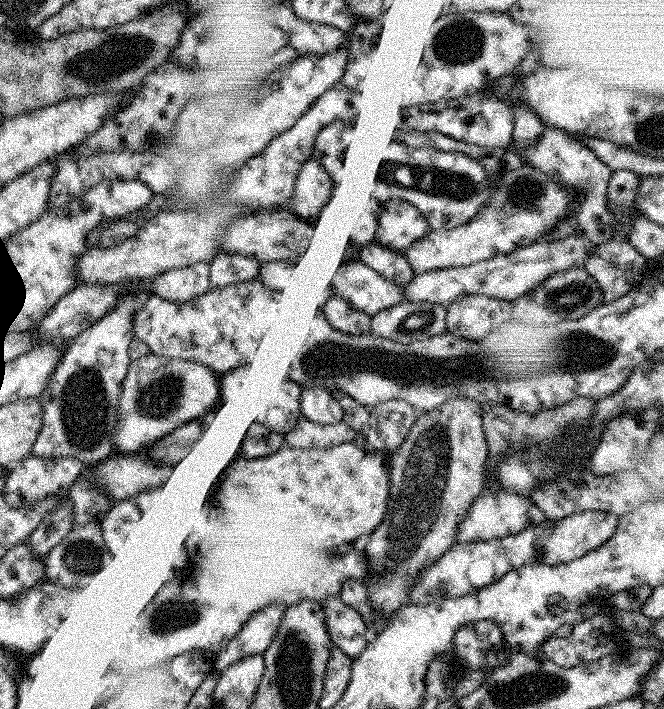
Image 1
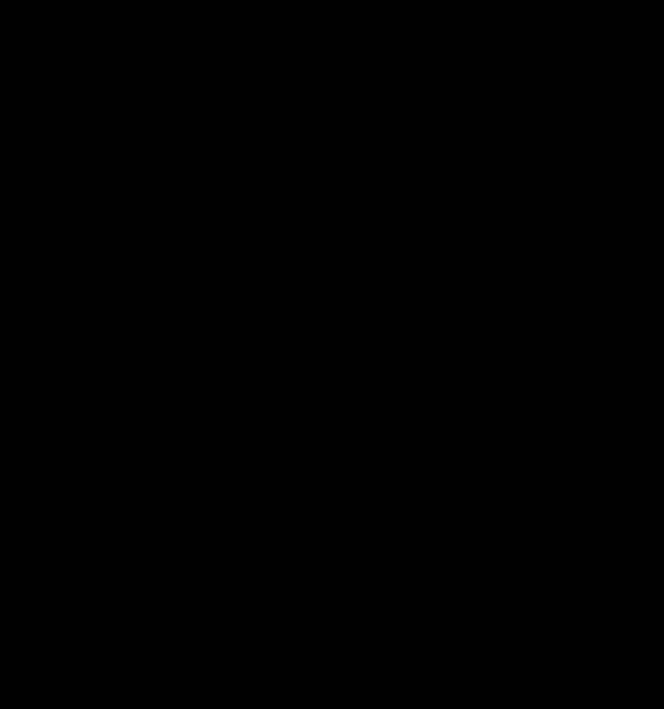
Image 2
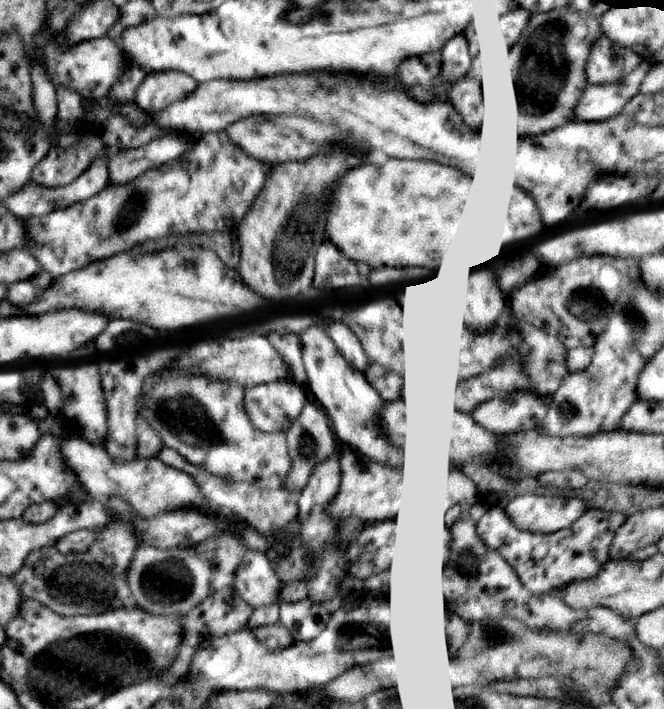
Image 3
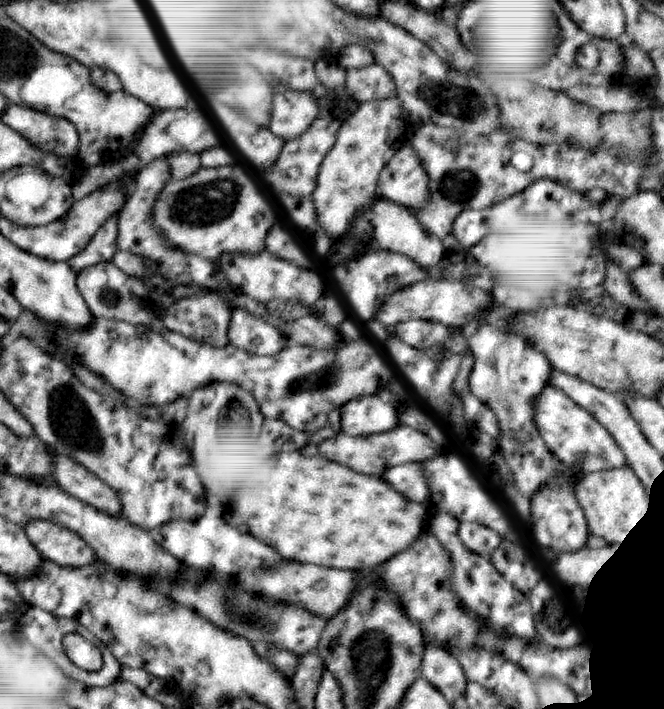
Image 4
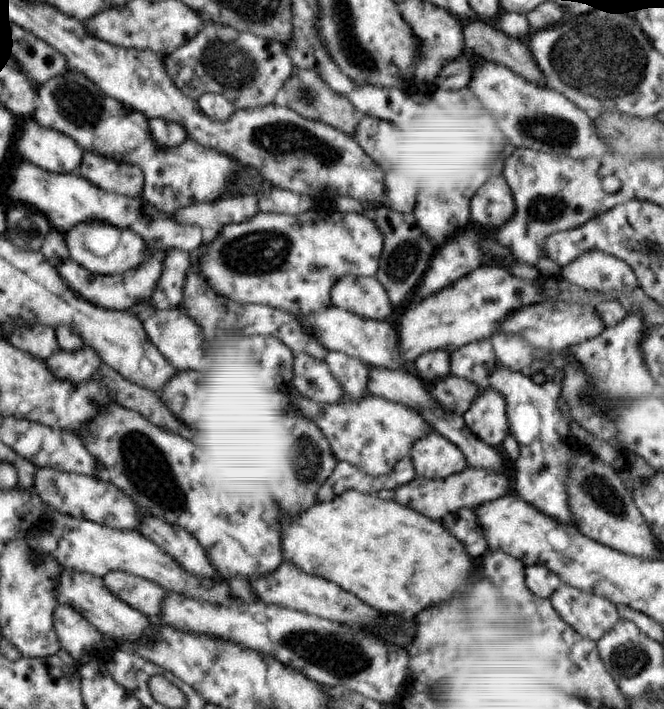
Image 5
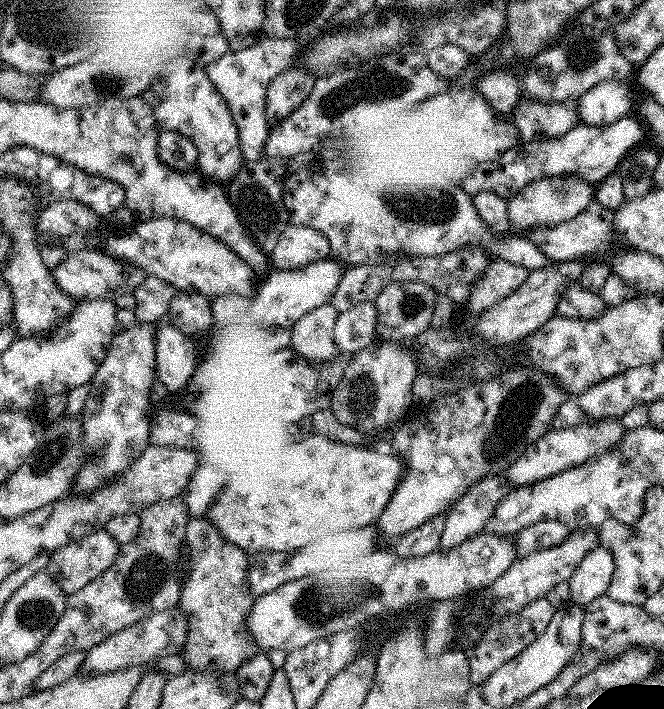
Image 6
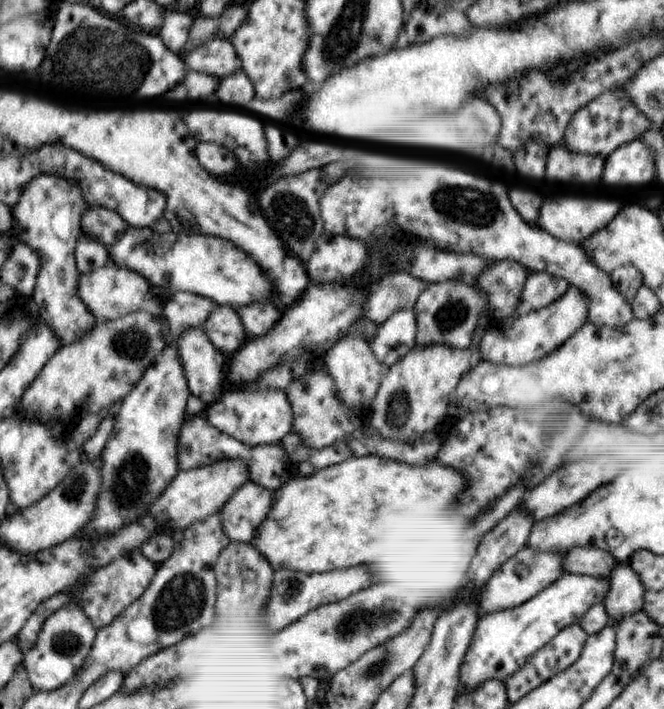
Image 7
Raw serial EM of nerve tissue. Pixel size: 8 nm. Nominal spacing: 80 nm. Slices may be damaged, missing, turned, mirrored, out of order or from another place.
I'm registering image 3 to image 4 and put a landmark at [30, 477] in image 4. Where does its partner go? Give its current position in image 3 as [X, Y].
[118, 139]

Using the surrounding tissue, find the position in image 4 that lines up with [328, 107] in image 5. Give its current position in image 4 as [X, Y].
[235, 83]

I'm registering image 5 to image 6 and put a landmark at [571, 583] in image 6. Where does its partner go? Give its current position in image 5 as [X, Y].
[96, 634]

